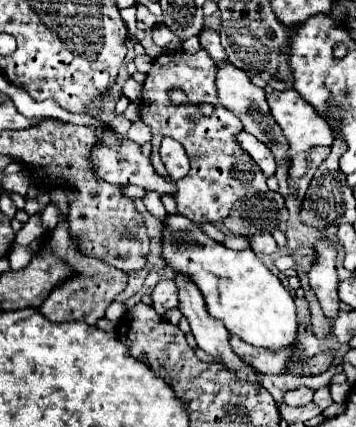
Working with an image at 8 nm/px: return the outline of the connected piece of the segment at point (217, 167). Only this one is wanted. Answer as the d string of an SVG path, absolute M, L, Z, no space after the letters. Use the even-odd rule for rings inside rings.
M183 49L169 51L161 55L159 59L153 61L151 71L147 73L147 81L143 85L143 95L141 95L141 121L151 129L151 163L155 171L169 181L169 175L165 173L165 167L159 159L159 145L163 137L173 137L177 139L191 161L191 171L175 181L175 203L177 211L189 219L195 221L209 221L209 223L223 223L235 201L255 195L255 193L267 193L267 183L265 175L261 175L257 163L247 155L245 149L241 149L237 135L243 131L241 121L237 115L233 115L229 109L221 107L217 103L217 89L215 89L215 63L209 57L205 49L197 53L185 53ZM179 87L187 93L189 103L175 107L169 99L169 89ZM199 103L211 103L215 105L215 113L211 117L203 117L197 109Z

